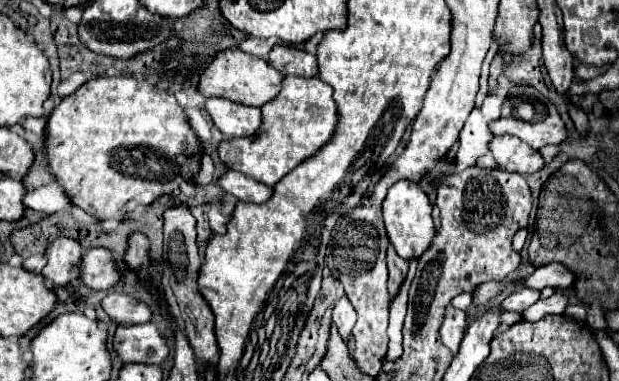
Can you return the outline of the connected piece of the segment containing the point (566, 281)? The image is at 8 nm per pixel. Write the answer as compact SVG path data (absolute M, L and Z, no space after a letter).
M540 266L536 268L534 274L522 278L522 280L514 280L512 286L516 290L542 290L546 286L552 288L570 288L570 282L574 282L574 278L570 278L570 270L566 270L566 266Z

